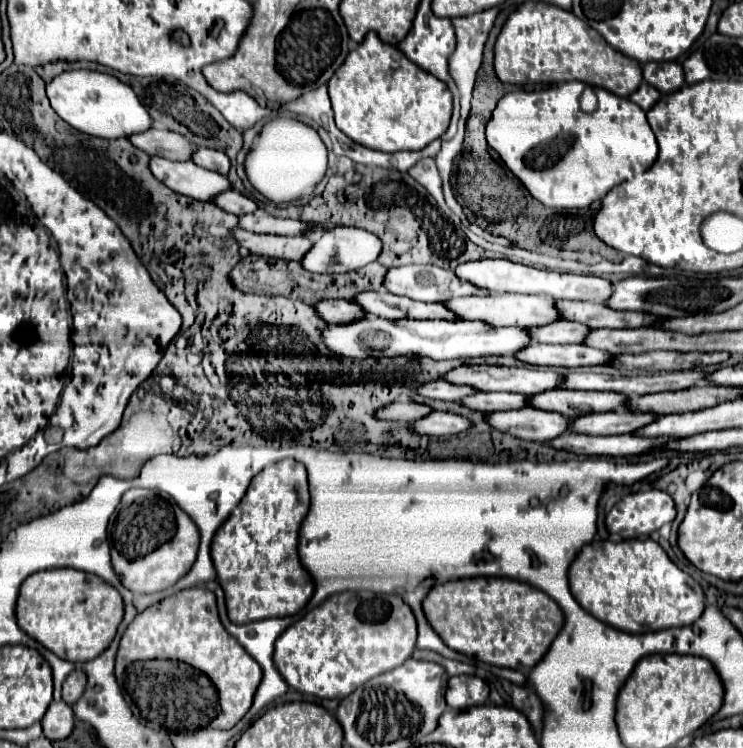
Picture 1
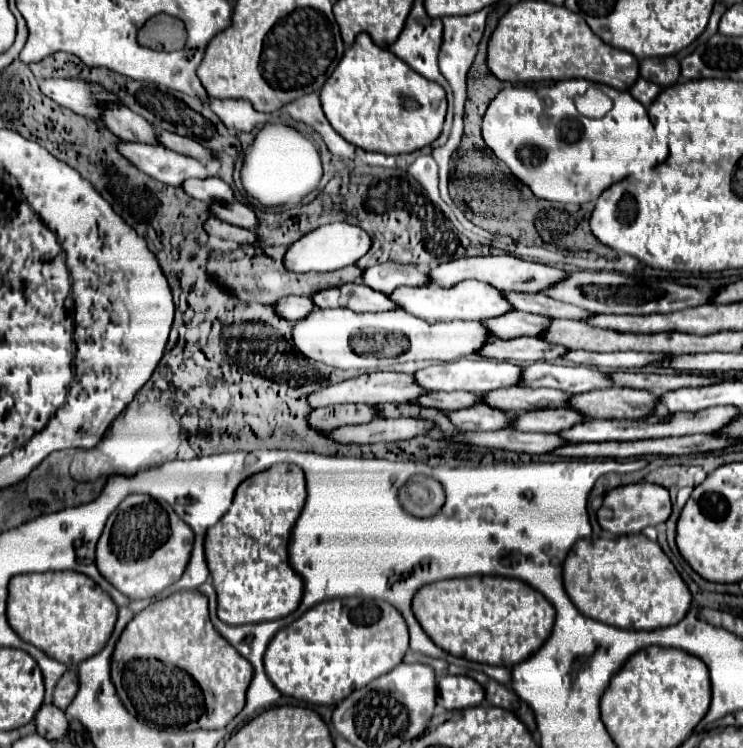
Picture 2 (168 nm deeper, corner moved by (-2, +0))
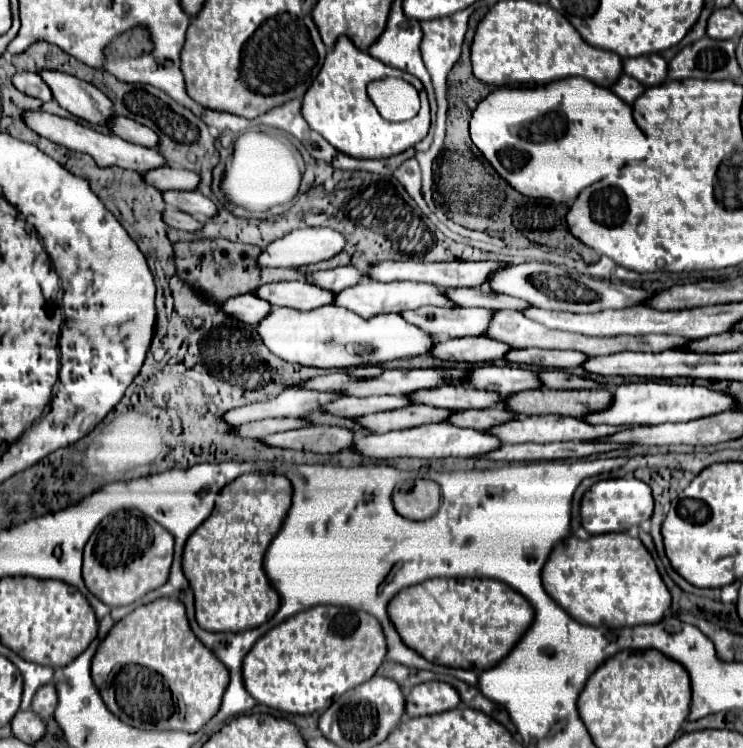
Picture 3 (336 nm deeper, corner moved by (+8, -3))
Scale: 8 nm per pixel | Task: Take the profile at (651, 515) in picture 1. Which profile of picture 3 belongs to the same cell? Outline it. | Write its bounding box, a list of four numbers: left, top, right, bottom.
[581,476,655,534]

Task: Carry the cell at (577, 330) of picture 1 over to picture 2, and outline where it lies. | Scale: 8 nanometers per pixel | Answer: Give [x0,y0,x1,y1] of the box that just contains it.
[481,311,549,339]

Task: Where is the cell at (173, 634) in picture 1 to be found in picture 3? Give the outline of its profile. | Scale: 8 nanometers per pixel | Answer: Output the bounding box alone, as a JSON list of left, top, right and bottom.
[91,598,229,732]

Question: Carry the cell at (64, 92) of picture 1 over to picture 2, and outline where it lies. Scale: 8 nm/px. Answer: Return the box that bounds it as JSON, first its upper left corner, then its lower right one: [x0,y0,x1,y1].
[39,79,117,119]

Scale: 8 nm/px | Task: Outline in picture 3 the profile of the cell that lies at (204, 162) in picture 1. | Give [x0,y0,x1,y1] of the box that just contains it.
[109,116,159,148]

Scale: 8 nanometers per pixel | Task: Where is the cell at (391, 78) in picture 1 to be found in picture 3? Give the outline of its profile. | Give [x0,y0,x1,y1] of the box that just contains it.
[301,36,431,158]

